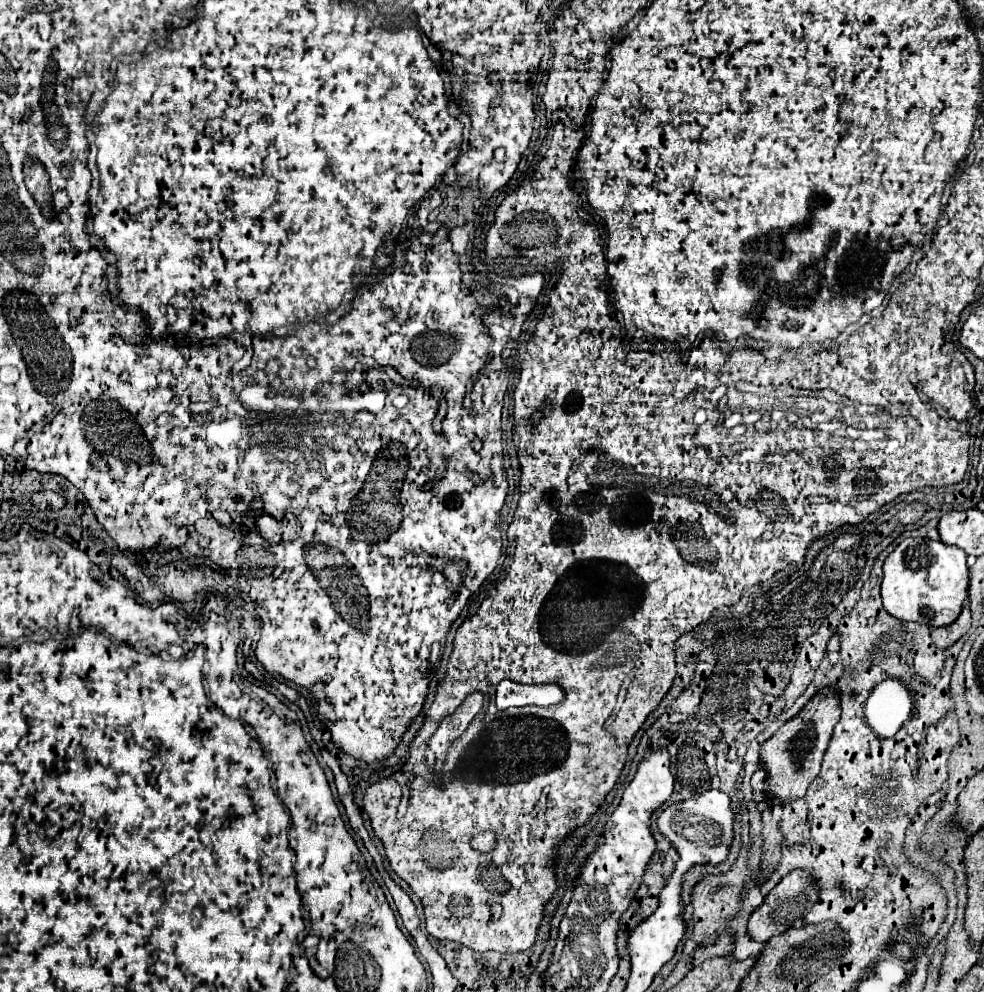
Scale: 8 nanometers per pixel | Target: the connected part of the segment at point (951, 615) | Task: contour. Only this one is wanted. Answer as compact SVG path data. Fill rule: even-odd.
M906 537L886 557L882 569L882 601L890 615L928 627L944 627L956 621L968 595L968 567L962 549L942 541Z

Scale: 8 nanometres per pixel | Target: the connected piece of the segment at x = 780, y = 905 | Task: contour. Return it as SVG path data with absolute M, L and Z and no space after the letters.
M792 871L790 875L786 875L786 877L766 895L762 907L758 907L758 909L750 915L746 933L750 935L750 939L760 941L760 943L766 943L770 937L788 931L796 921L800 921L800 919L812 909L812 905L816 903L816 899L818 899L818 893L816 893L816 887L814 887L812 879L804 877L802 871Z

